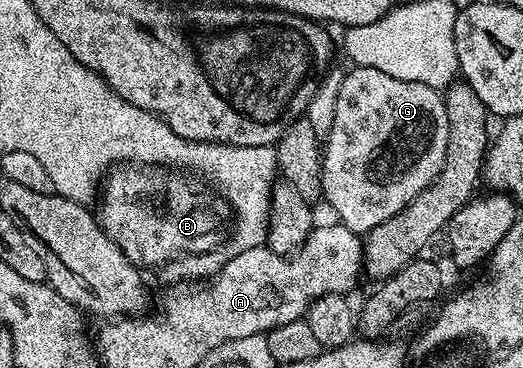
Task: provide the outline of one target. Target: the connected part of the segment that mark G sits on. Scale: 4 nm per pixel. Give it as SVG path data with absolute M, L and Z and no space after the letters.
M354 66L336 86L336 112L331 131L325 136L322 155L322 198L334 209L341 225L359 236L399 214L420 192L438 178L446 162L448 112L443 95L428 84L396 80L376 68Z

